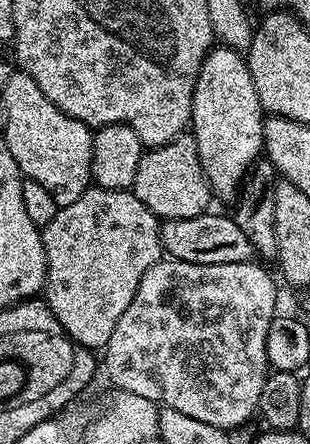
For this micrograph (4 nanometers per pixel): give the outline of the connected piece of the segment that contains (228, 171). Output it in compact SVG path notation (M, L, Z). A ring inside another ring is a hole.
M223 45L213 46L202 61L198 81L194 85L192 98L192 122L190 133L198 141L198 157L212 186L213 196L231 200L240 190L249 171L264 150L264 120L266 112L258 101L258 89L254 89L254 77L250 77L248 60L241 52Z

